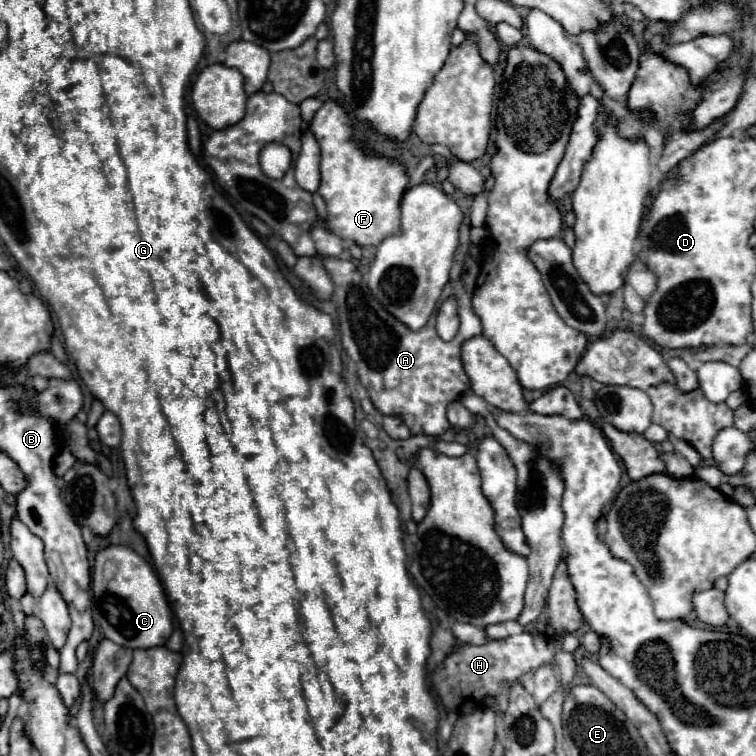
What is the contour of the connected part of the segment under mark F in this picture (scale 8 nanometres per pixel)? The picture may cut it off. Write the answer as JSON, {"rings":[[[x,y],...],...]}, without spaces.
{"rings":[[[325,101],[315,113],[309,129],[321,147],[321,185],[319,195],[327,203],[327,227],[339,237],[347,237],[361,247],[377,245],[399,229],[399,203],[407,187],[407,173],[397,161],[387,157],[365,157],[351,141],[347,113],[335,103]]]}

